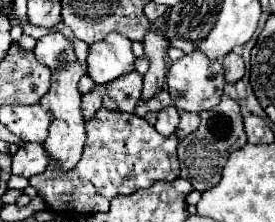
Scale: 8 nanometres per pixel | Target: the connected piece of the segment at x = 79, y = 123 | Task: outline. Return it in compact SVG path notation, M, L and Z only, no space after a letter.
M73 62L73 66L67 66L63 70L53 70L51 88L49 88L47 96L41 98L43 110L47 110L53 116L53 122L49 126L49 136L45 140L45 150L51 160L59 160L63 164L63 170L75 168L75 164L79 162L79 158L83 154L83 146L85 146L85 122L83 122L83 114L81 114L83 96L77 86L79 78L85 72L87 72L85 66L79 66L77 62Z

